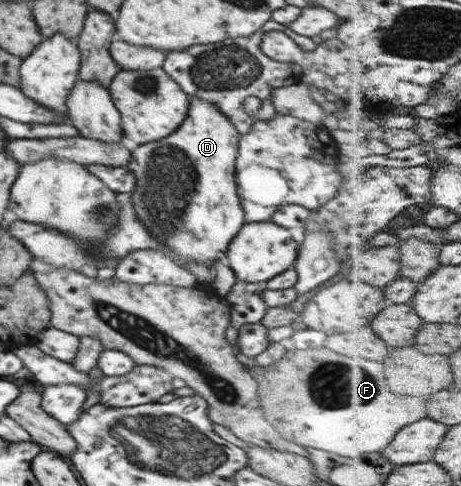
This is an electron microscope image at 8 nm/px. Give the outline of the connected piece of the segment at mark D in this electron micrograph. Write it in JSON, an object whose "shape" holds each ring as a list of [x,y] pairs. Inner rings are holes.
{"shape":[[[189,97],[188,117],[184,123],[164,139],[132,146],[132,160],[126,164],[126,169],[134,173],[135,187],[131,191],[132,205],[146,227],[146,231],[178,255],[177,265],[196,263],[196,265],[214,266],[216,260],[226,256],[226,249],[236,233],[246,223],[244,208],[237,192],[235,181],[235,165],[238,155],[240,134],[236,127],[216,109],[212,103]]]}

